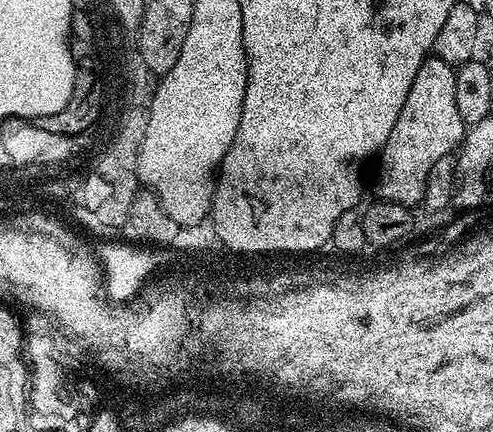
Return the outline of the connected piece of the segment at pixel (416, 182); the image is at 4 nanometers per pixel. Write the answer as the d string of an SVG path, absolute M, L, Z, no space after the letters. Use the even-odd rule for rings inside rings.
M430 55L416 71L408 99L377 154L378 194L383 201L397 205L416 207L422 205L424 187L428 175L440 159L450 157L461 146L467 125L460 119L456 108L455 66L444 63L444 59Z

